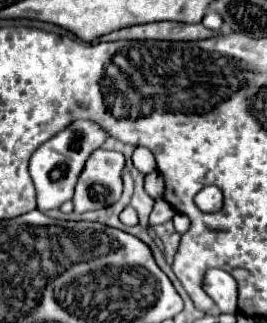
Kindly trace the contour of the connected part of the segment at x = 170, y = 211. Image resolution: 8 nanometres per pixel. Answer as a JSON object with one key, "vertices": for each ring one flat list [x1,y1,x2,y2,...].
{"vertices":[[164,199,155,201,155,205,149,217,149,225,158,225,167,222,176,214,175,209]]}

